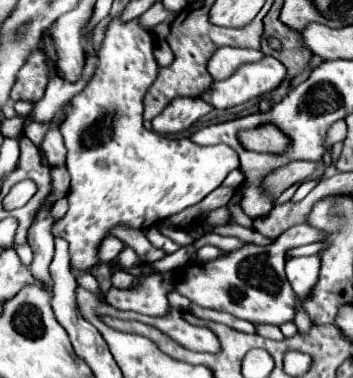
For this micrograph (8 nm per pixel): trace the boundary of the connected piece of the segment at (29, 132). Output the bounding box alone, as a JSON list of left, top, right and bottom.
[24,123,48,141]

